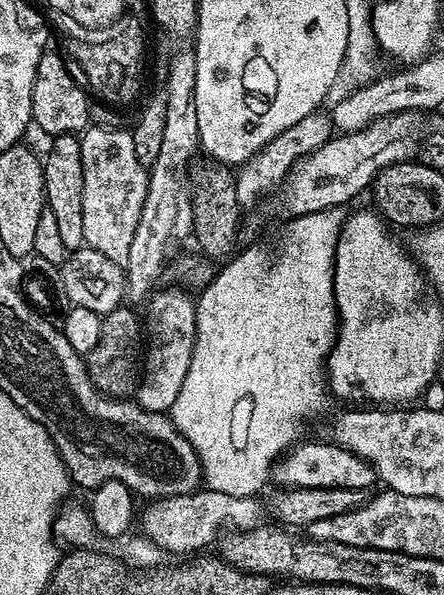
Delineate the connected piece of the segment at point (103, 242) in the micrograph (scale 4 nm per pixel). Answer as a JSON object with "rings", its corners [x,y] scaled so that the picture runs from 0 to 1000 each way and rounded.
{"rings":[[[203,212],[191,217],[180,230],[182,257],[187,259],[187,400],[191,410],[203,417],[223,420],[223,427],[232,427],[232,434],[250,434],[250,440],[279,447],[286,440],[286,427],[295,420],[295,400],[304,400],[304,380],[313,380],[313,360],[322,353],[322,333],[331,333],[331,306],[336,292],[329,277],[313,272],[313,266],[304,261],[304,239],[300,237],[297,220],[273,215],[216,215]]]}

